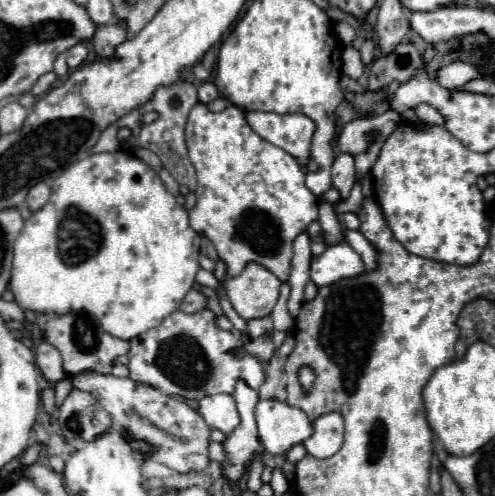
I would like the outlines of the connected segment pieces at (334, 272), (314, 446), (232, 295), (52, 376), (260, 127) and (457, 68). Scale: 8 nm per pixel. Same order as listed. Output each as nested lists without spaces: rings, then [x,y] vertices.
[[[331,244],[321,256],[311,258],[311,280],[317,286],[329,286],[341,278],[359,276],[365,270],[361,256],[347,244]]]
[[[337,412],[323,414],[313,422],[313,434],[303,442],[305,450],[315,458],[333,456],[343,444],[343,418]]]
[[[247,264],[239,276],[227,278],[223,288],[243,320],[269,316],[279,298],[279,278],[261,264]]]
[[[41,342],[35,348],[35,358],[37,358],[37,366],[47,382],[59,382],[67,376],[63,366],[61,366],[61,354],[51,344]]]
[[[247,112],[249,126],[263,138],[283,148],[299,164],[309,162],[311,138],[315,132],[315,122],[305,114],[273,114],[273,112]]]
[[[455,62],[455,64],[449,64],[437,72],[437,82],[443,88],[459,88],[477,76],[479,76],[477,66],[465,64],[465,62]]]

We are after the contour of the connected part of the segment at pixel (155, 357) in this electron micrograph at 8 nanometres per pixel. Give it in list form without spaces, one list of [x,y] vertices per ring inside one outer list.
[[[203,308],[195,314],[177,310],[167,316],[157,328],[151,328],[149,332],[143,332],[141,336],[131,340],[131,350],[127,354],[129,378],[153,388],[161,388],[161,392],[169,396],[183,396],[191,400],[201,400],[203,396],[219,392],[231,394],[239,378],[251,378],[255,380],[255,388],[259,388],[265,382],[263,366],[251,356],[235,358],[233,354],[229,354],[231,348],[237,348],[241,344],[243,342],[237,334],[217,328],[215,314],[211,310]]]

